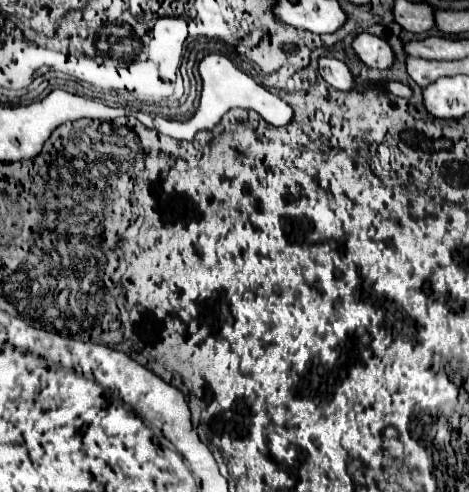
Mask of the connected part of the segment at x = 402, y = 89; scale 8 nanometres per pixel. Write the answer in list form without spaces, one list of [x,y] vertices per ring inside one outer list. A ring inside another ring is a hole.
[[[387,82],[385,84],[385,88],[391,92],[391,94],[395,94],[395,96],[401,96],[401,98],[411,98],[411,94],[413,94],[413,90],[411,90],[411,86],[407,86],[407,84],[401,84],[401,82]]]

